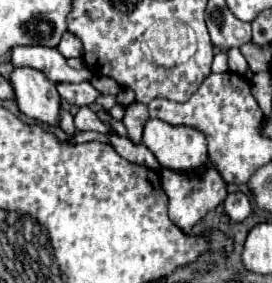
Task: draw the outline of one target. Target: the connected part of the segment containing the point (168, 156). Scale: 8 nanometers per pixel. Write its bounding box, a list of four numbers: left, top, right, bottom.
[142,119,208,173]

